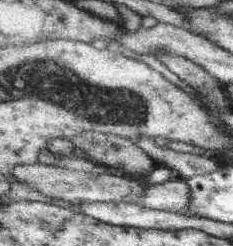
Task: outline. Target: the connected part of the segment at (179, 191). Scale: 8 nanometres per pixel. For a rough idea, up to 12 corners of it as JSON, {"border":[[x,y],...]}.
{"border":[[179,180],[146,186],[137,204],[189,214],[190,188]]}

